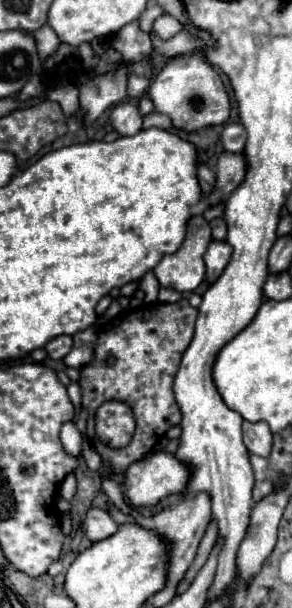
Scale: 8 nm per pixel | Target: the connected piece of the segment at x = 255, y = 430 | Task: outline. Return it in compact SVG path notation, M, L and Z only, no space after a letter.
M242 424L242 436L244 436L244 444L248 448L250 454L256 456L270 456L272 450L272 432L270 428L266 428L266 424Z

